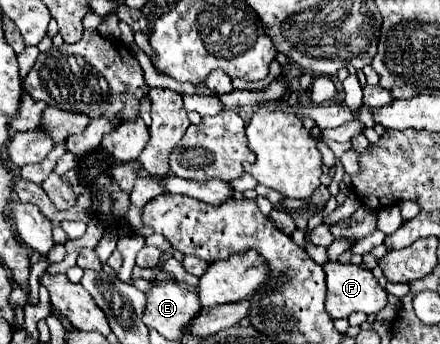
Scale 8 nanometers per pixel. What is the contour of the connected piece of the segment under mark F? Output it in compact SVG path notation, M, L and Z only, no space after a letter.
M325 263L323 271L327 275L327 299L325 299L325 311L333 317L349 317L355 311L361 311L365 315L377 315L387 305L387 293L377 283L371 271L359 267L359 265L345 265L345 263Z

